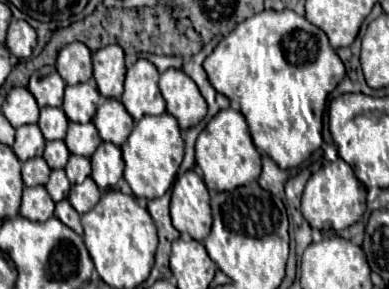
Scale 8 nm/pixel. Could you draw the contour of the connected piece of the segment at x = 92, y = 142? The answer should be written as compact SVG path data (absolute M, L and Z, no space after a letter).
M71 122L65 142L67 142L67 148L71 150L71 154L89 158L103 140L101 140L93 122L87 122L87 124Z

